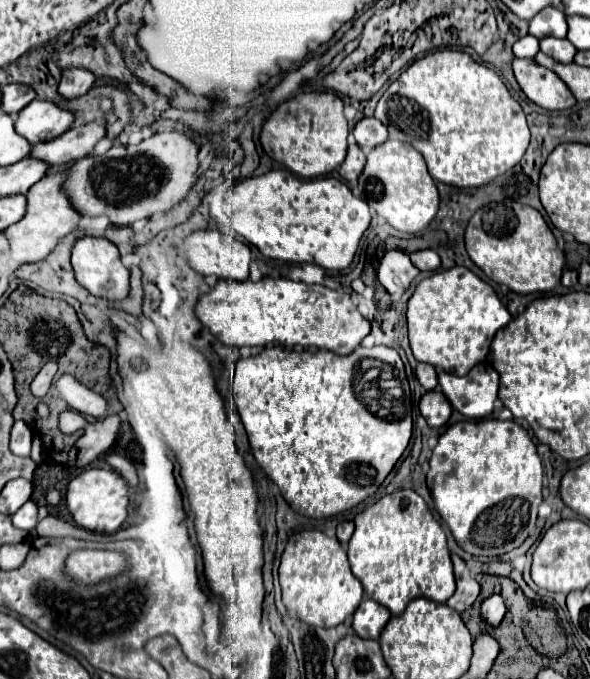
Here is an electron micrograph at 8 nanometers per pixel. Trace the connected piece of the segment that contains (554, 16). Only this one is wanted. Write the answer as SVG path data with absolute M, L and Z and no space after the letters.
M547 7L543 13L537 13L529 21L529 33L537 39L543 37L557 37L563 39L567 35L567 23L565 23L565 13L557 7Z

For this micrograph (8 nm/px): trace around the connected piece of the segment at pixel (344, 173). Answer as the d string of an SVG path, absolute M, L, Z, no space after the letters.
M349 145L347 157L345 157L343 165L339 167L339 175L347 183L355 183L363 171L363 165L365 165L365 153L359 149L359 145Z

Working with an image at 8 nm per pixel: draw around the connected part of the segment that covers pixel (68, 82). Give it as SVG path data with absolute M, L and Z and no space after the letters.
M79 67L63 69L59 93L65 99L73 99L73 97L85 95L93 83L95 83L95 73L91 73L89 69L79 69Z

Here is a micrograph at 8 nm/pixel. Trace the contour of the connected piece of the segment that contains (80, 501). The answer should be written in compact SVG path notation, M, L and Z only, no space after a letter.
M85 469L79 477L75 477L67 485L65 501L79 527L89 531L99 531L99 533L115 533L127 519L129 487L127 487L127 481L117 471Z

